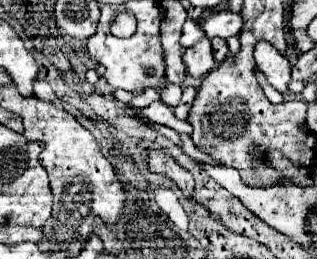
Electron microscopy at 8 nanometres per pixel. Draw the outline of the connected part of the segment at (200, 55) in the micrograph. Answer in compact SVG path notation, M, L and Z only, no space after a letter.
M203 37L197 45L185 49L183 51L183 63L187 67L187 73L191 73L193 77L205 77L215 65L211 41L207 37Z

